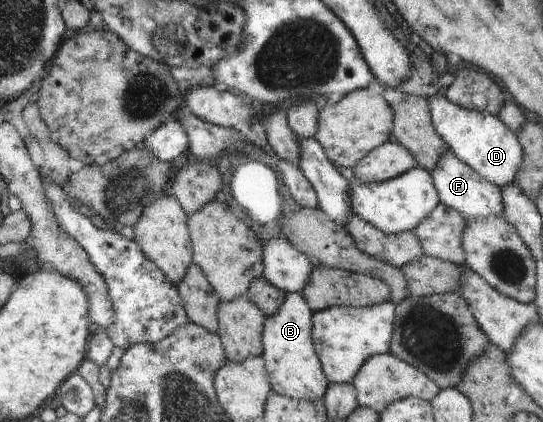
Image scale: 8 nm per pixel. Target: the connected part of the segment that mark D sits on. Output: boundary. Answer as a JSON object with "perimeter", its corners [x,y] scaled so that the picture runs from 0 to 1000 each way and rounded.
{"perimeter":[[[816,216],[790,230],[788,239],[803,318],[838,372],[917,445],[932,445],[947,431],[963,386],[963,355],[950,315],[939,310],[917,275],[836,249],[818,230]]]}

